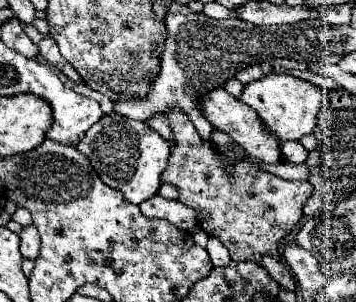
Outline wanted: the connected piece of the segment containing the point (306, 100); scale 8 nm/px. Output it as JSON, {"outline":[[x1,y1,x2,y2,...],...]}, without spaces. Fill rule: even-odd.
{"outline":[[273,72,257,82,247,84,243,88,239,100,257,112,257,116,261,118,261,122,273,136,277,136,279,140,299,140,305,134,313,132,321,104,325,104,325,94,319,86,315,86,311,82,293,78,289,74]]}

